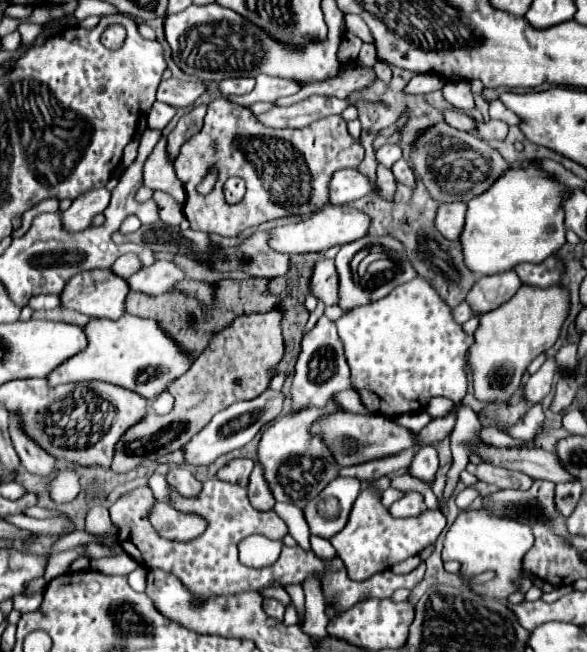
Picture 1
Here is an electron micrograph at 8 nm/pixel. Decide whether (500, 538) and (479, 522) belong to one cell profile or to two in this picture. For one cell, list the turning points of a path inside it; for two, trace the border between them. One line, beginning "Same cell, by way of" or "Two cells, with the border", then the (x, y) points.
Same cell, by way of (490, 533)

